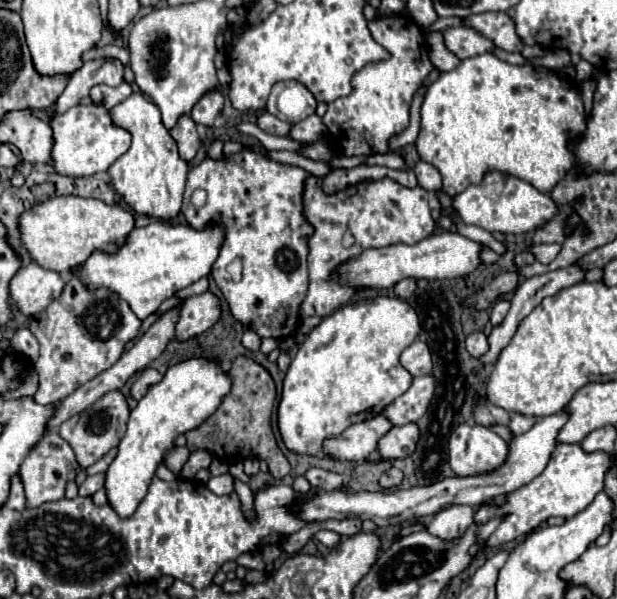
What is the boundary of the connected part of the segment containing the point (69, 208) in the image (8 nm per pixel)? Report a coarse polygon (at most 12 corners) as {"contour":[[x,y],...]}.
{"contour":[[54,196],[18,218],[32,262],[70,278],[134,228],[118,204]]}

